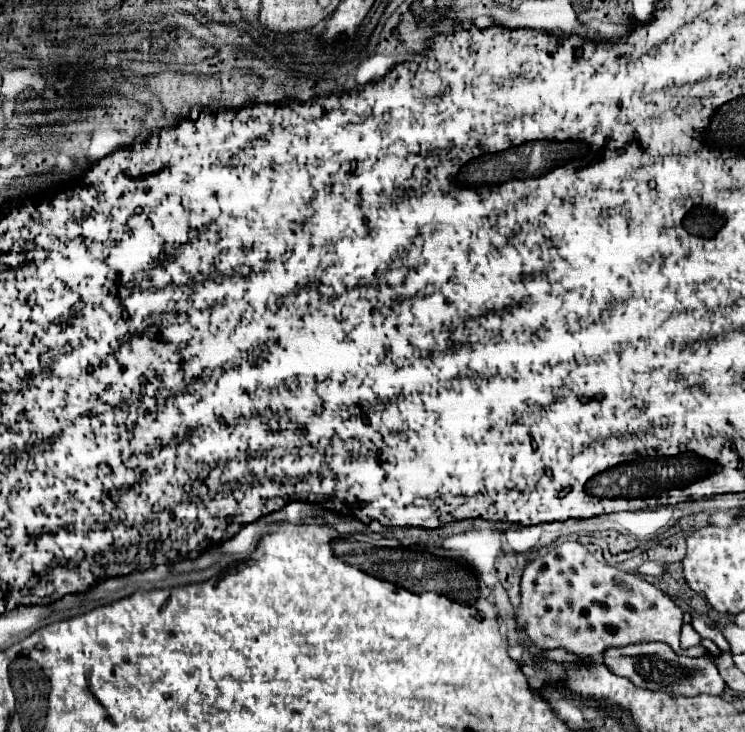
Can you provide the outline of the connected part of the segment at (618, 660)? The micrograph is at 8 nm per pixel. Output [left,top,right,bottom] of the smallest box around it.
[604,643,726,695]

